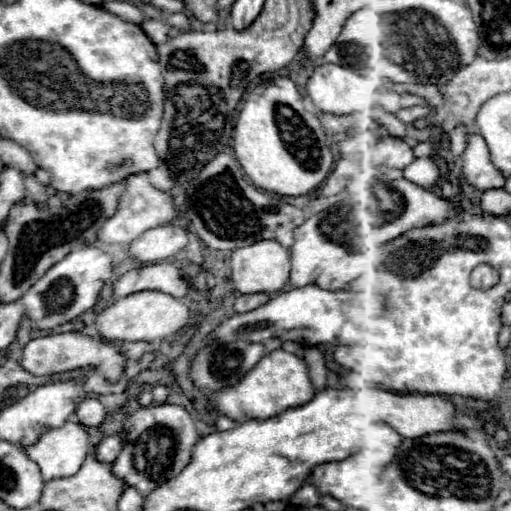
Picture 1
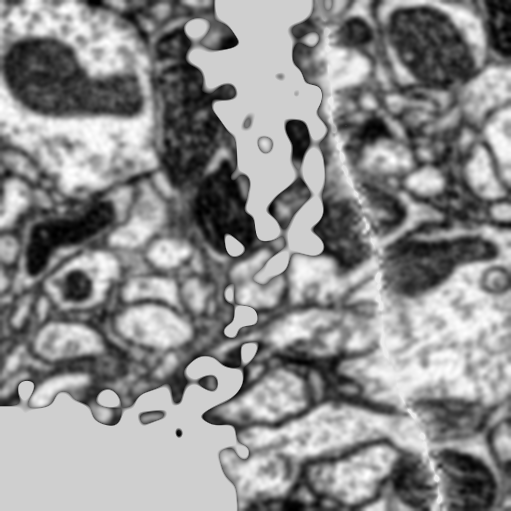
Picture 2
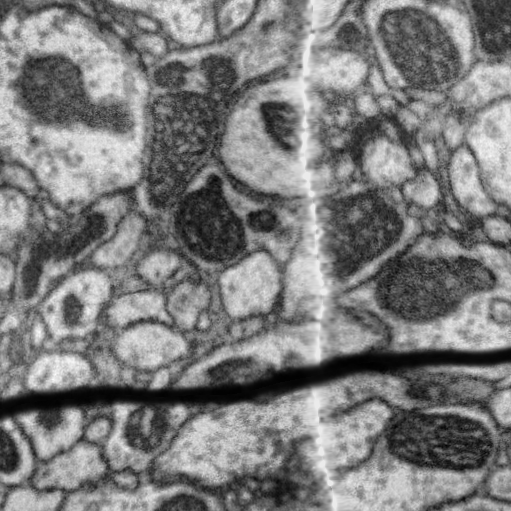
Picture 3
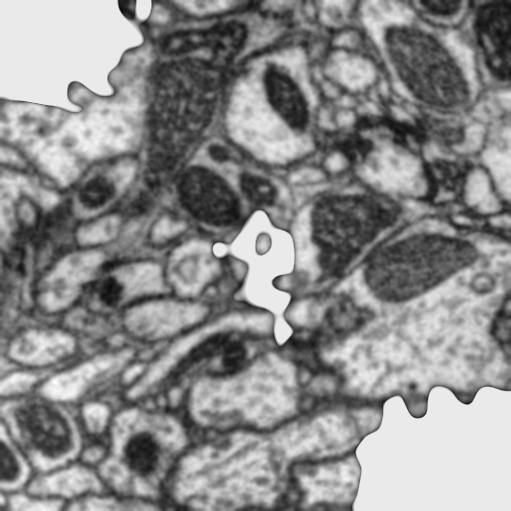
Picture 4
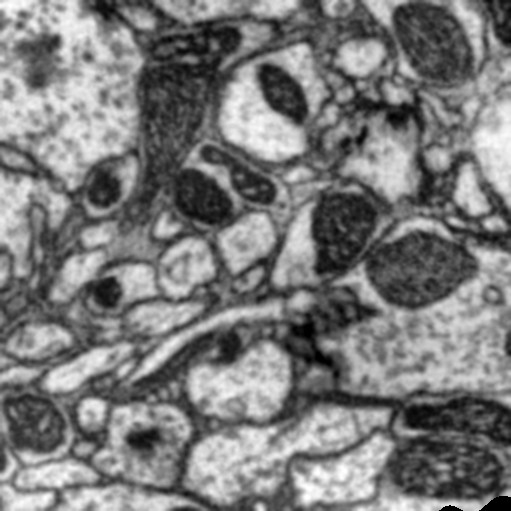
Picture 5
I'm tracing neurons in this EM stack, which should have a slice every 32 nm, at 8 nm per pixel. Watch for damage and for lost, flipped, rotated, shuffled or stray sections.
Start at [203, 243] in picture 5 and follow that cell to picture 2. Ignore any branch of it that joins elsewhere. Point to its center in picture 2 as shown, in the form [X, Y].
[194, 293]

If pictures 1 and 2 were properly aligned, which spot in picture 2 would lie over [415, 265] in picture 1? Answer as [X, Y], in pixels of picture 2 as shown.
[423, 272]

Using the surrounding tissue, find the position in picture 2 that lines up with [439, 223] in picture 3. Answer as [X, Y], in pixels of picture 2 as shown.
[444, 208]

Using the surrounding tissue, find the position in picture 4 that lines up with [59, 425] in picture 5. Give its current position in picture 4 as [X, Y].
[66, 433]

